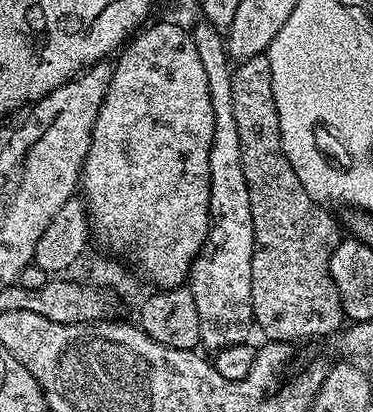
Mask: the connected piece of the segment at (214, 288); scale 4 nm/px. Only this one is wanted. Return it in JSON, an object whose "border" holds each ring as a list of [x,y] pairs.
{"border":[[[198,20],[192,26],[196,52],[200,52],[200,61],[208,75],[208,96],[212,96],[214,113],[214,131],[212,148],[208,156],[210,172],[210,231],[206,243],[198,253],[192,268],[188,285],[192,300],[196,300],[196,312],[200,315],[200,346],[203,351],[217,352],[235,346],[249,339],[250,326],[255,325],[254,305],[252,304],[252,256],[254,255],[254,229],[252,228],[252,200],[248,196],[248,180],[244,176],[244,164],[240,156],[240,128],[236,128],[236,112],[232,100],[232,59],[227,53],[227,39],[223,31],[218,30],[205,20]]]}

